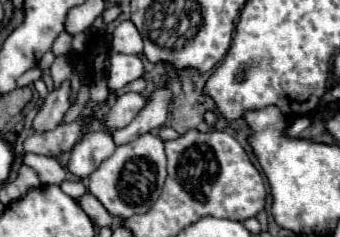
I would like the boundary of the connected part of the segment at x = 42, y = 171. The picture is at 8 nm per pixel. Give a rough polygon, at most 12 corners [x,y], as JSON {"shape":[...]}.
{"shape":[[25,153],[41,185],[61,185],[67,169],[57,157]]}

